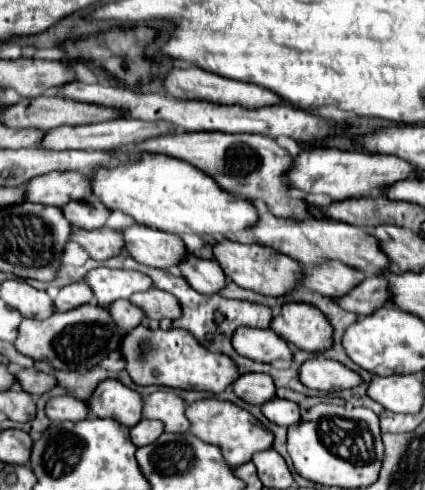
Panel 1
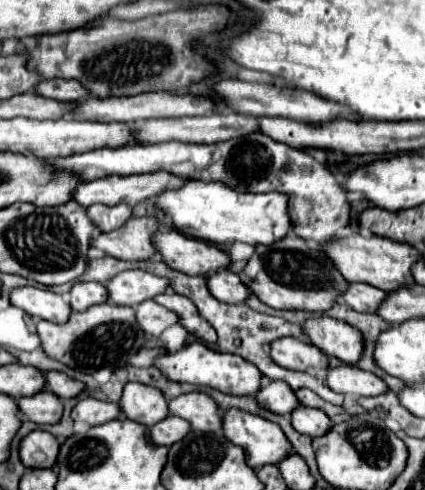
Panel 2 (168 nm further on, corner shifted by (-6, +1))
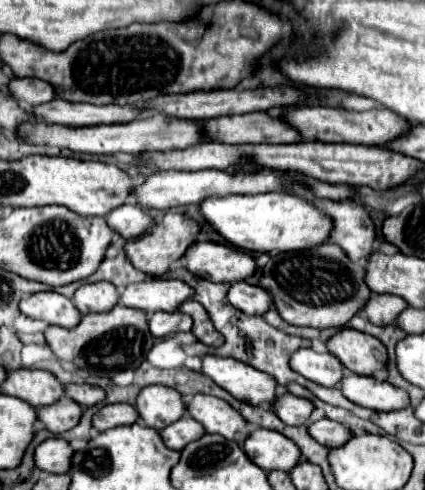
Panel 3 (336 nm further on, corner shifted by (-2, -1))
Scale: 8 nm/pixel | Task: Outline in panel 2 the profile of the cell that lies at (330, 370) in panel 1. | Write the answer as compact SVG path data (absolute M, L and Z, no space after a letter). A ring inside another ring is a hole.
M349 364L329 368L327 386L333 392L355 394L355 396L365 396L365 398L379 396L379 394L385 394L389 390L387 384L379 376L375 376L371 372L365 372L357 366L349 366Z

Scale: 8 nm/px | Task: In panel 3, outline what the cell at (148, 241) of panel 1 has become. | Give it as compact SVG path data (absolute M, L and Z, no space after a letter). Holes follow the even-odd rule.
M213 242L191 244L181 256L181 262L195 276L225 284L245 280L257 270L251 254Z

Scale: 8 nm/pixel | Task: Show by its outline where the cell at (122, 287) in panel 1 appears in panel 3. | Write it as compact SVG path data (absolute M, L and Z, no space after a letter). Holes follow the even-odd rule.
M153 278L141 284L129 284L119 294L119 304L127 308L137 308L143 312L173 312L181 302L191 298L191 288L179 280Z

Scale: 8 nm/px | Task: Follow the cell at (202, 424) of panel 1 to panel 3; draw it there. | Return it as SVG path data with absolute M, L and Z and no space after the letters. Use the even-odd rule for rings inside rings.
M259 428L245 438L243 450L249 456L249 460L259 468L263 468L265 472L269 470L289 472L301 456L293 440L285 438L275 430L265 430L265 428Z

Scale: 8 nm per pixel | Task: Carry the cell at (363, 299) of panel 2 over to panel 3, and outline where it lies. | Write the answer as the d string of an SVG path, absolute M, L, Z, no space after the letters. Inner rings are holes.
M371 294L371 298L363 304L363 314L369 318L371 324L383 326L383 324L393 324L395 316L403 308L407 308L407 302L403 302L399 296Z

